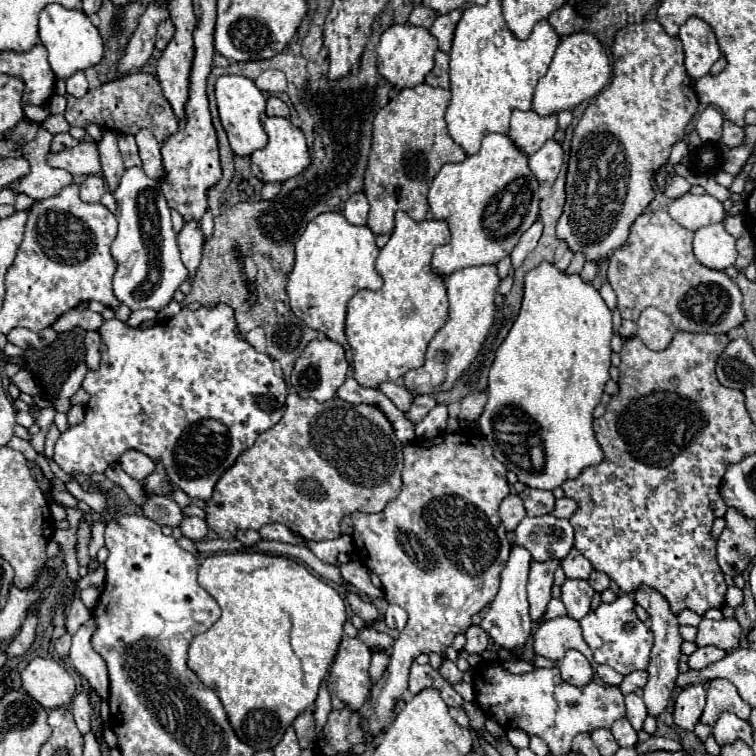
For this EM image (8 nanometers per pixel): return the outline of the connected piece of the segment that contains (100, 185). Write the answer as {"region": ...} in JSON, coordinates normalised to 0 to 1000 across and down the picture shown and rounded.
{"region":[[[116,231],[106,242],[106,263],[116,269],[130,269],[132,261],[140,255],[140,242],[135,231]]]}

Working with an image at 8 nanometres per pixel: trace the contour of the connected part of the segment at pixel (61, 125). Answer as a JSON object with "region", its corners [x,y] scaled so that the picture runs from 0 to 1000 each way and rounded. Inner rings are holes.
{"region":[[[66,152],[66,155],[61,155],[58,157],[58,163],[56,163],[66,176],[85,176],[85,173],[90,173],[93,171],[93,165],[90,165],[90,160],[82,155],[82,152]]]}

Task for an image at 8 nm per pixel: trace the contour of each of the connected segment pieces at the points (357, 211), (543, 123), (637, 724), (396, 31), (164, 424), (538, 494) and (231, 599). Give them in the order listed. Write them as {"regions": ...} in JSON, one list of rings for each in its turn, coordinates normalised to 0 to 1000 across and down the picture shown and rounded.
{"regions":[[[[468,255],[468,258],[458,266],[452,284],[455,284],[458,292],[466,295],[466,298],[484,298],[487,276],[489,276],[489,271],[487,271],[484,258],[481,258],[481,255]]],[[[680,147],[675,157],[675,176],[680,192],[693,202],[704,205],[709,197],[720,192],[720,187],[730,184],[735,176],[735,152],[728,155],[712,155],[706,147]]],[[[839,917],[828,919],[828,951],[833,954],[833,959],[836,959],[841,967],[849,964],[854,946],[857,946],[857,938],[854,938],[852,927],[849,927],[844,919],[839,919]]],[[[519,33],[505,44],[497,67],[500,67],[500,75],[497,75],[500,97],[513,110],[519,110],[526,120],[532,120],[532,118],[542,118],[542,115],[561,110],[563,99],[571,94],[574,70],[579,67],[579,57],[566,44],[566,38],[545,36],[545,33]]],[[[283,403],[283,406],[265,406],[262,411],[251,411],[251,409],[241,409],[235,417],[225,419],[222,425],[204,430],[198,435],[175,435],[167,427],[156,425],[156,422],[146,422],[138,425],[138,430],[132,433],[132,446],[140,454],[140,464],[135,467],[135,478],[132,485],[124,491],[116,491],[108,507],[108,515],[119,522],[119,530],[114,533],[114,552],[106,562],[93,565],[90,570],[85,570],[79,575],[79,581],[74,583],[71,591],[71,610],[79,615],[82,623],[87,626],[98,626],[98,623],[108,623],[114,628],[122,626],[138,626],[138,620],[148,612],[156,612],[156,607],[167,599],[167,597],[185,597],[190,602],[196,602],[201,610],[214,610],[220,628],[225,634],[228,642],[233,642],[235,647],[241,647],[251,660],[270,660],[275,663],[280,657],[283,642],[288,639],[288,634],[312,612],[312,607],[317,604],[317,599],[323,599],[325,594],[331,594],[339,583],[339,578],[349,570],[354,570],[360,562],[365,562],[370,557],[370,552],[376,549],[378,541],[378,507],[373,499],[362,496],[362,478],[352,470],[352,467],[341,467],[312,435],[312,422],[310,422],[310,409],[304,403]]],[[[696,644],[685,655],[693,663],[693,671],[696,671],[698,681],[720,681],[720,679],[730,679],[733,676],[735,660],[733,660],[730,649],[714,649],[714,647]]],[[[283,731],[267,742],[262,771],[286,792],[294,813],[272,837],[254,845],[249,882],[291,922],[317,980],[336,993],[362,991],[378,962],[399,940],[415,935],[423,901],[434,890],[452,845],[452,827],[460,819],[455,792],[431,769],[415,763],[402,745],[352,731]]]]}

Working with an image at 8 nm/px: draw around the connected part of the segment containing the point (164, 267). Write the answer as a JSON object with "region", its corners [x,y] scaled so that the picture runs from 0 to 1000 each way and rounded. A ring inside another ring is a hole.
{"region":[[[172,221],[159,237],[151,263],[156,269],[151,282],[156,290],[156,311],[148,321],[148,337],[156,348],[151,361],[151,390],[175,411],[193,406],[212,411],[225,401],[235,377],[249,369],[212,242],[198,237],[185,221]]]}

